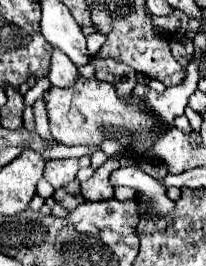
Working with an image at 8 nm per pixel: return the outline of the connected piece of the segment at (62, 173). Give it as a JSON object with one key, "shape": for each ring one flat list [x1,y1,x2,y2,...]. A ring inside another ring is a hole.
{"shape":[[89,156,83,158,69,158,69,160,49,160,45,166,45,178,53,188,61,188,75,180,81,168,89,166]]}

